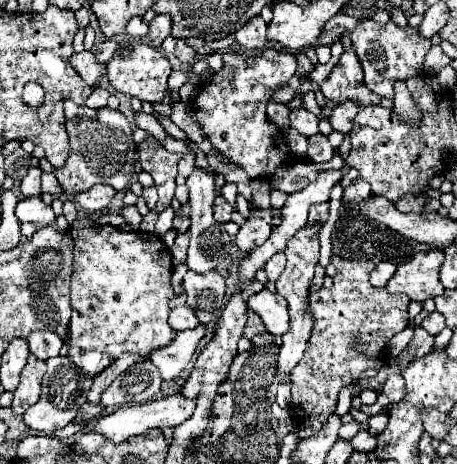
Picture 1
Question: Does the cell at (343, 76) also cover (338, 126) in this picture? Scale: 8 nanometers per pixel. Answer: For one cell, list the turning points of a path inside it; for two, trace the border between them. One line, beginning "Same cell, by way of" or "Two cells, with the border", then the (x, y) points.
Two cells, with the border (336, 105), (342, 104), (343, 102), (353, 101), (360, 106), (360, 109)

